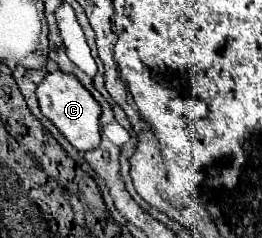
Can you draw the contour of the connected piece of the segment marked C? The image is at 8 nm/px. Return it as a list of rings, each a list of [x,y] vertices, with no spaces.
[[[60,70],[50,72],[40,86],[36,88],[38,104],[42,114],[60,130],[60,134],[78,150],[88,152],[100,144],[100,104],[92,98],[92,94],[76,80],[72,74],[64,74]]]

